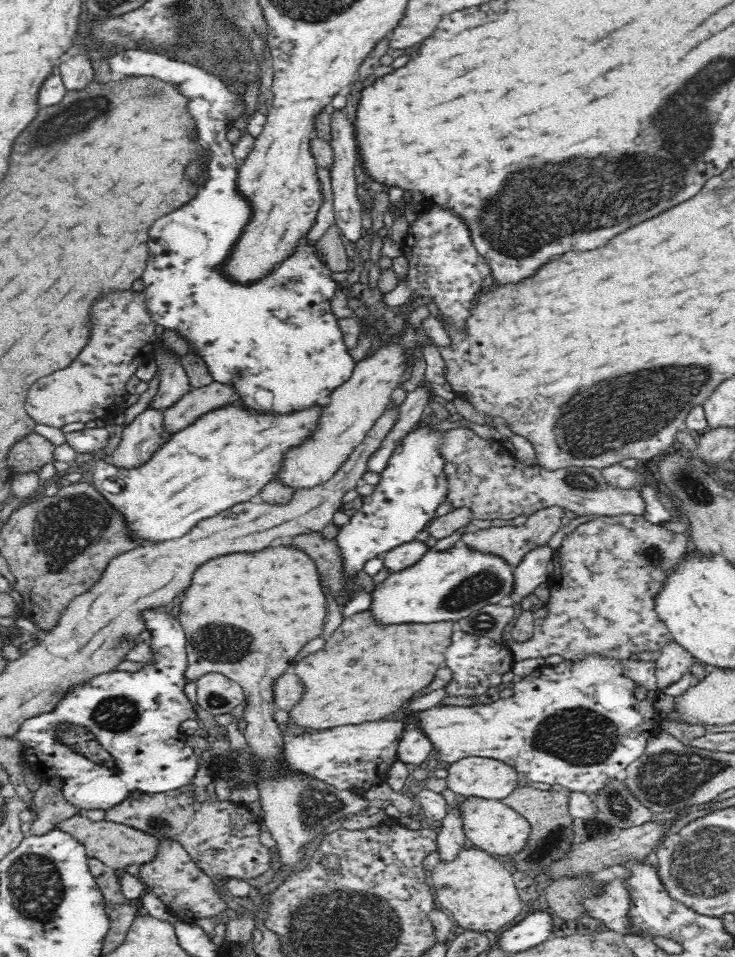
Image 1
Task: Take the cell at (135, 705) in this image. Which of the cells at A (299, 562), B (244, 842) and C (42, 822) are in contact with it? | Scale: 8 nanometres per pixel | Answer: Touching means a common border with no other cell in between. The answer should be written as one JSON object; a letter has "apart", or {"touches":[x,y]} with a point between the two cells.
{"A":{"touches":[186,648]},"B":{"touches":[147,792]},"C":{"touches":[62,791]}}

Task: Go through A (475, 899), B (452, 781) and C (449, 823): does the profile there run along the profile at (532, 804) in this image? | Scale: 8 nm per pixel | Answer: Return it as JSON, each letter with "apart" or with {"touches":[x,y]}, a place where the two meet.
{"A":{"touches":[506,864]},"B":{"touches":[510,793]},"C":"apart"}

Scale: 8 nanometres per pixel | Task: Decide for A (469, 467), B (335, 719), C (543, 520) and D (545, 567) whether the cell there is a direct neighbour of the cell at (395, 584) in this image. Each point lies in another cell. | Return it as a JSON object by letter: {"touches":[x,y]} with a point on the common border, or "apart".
{"A":"apart","B":{"touches":[409,622]},"C":{"touches":[488,552]},"D":{"touches":[513,581]}}

